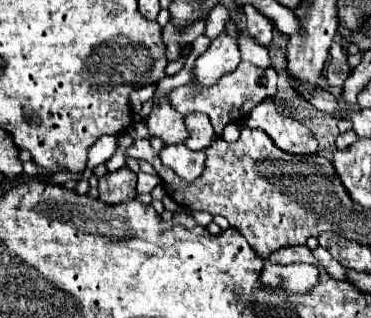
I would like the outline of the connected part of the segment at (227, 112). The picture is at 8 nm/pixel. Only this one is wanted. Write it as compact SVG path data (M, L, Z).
M241 61L239 67L233 71L233 73L227 73L219 79L217 85L209 87L209 89L197 89L193 87L191 83L189 85L183 85L183 87L177 87L169 93L169 103L175 111L179 111L181 115L187 115L187 113L193 113L193 111L199 111L199 113L205 113L209 115L215 131L217 131L217 137L223 135L223 127L231 121L239 121L241 117L245 117L253 107L257 107L263 99L267 97L275 97L277 93L277 73L273 67L267 67L267 69L261 69L261 67L255 67L251 65L249 61Z

